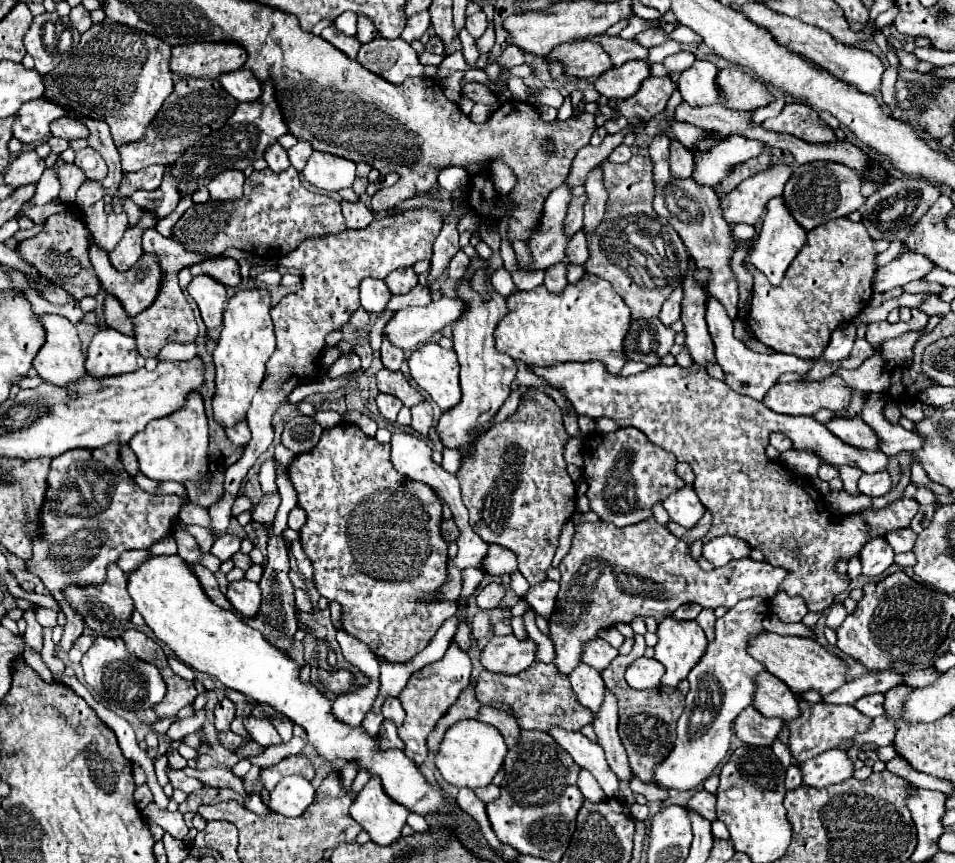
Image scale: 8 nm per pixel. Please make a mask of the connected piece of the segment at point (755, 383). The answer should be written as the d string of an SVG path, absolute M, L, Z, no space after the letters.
M708 292L708 300L706 300L706 324L708 324L710 336L716 346L716 362L720 364L720 368L726 374L724 382L730 388L734 388L736 392L746 394L754 400L762 400L764 394L768 392L768 388L776 384L780 374L808 372L808 370L812 370L812 366L816 362L816 360L798 360L798 356L790 356L790 354L758 354L754 350L750 350L742 340L734 338L732 320L726 316L726 310L722 308L722 304L718 300L714 300L714 296L710 292Z

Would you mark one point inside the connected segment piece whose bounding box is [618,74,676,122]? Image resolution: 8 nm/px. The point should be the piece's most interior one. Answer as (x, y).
(650, 100)

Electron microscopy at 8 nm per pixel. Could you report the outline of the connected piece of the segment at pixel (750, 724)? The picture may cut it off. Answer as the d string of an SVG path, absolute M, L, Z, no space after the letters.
M750 706L746 712L740 712L738 720L734 720L734 732L744 744L770 746L782 730L782 724L782 720L766 718L754 706Z

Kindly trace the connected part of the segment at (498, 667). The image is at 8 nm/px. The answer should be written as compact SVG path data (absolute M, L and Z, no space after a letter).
M512 634L492 636L482 650L482 664L490 672L518 674L536 660L536 650L538 644L530 636L526 636L526 640L518 640Z

